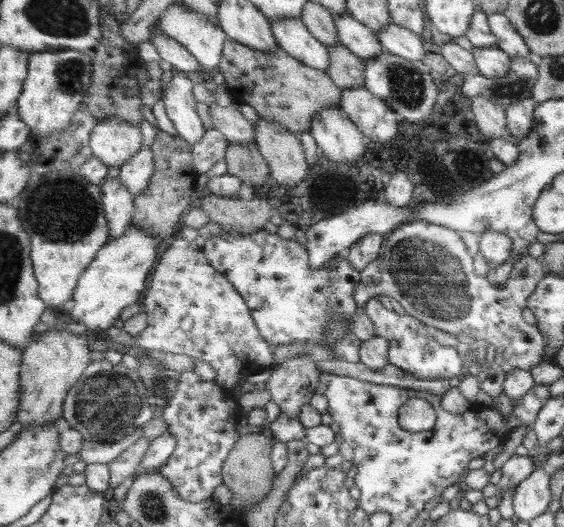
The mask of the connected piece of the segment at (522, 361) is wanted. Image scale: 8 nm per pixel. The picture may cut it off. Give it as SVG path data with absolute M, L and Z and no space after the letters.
M426 221L406 222L406 225L403 224L385 237L378 257L382 280L376 287L366 287L360 283L354 292L354 301L356 301L356 308L362 310L370 298L390 297L398 301L406 313L419 319L430 329L440 329L454 336L460 333L470 333L474 337L476 331L478 335L482 333L482 339L490 339L492 345L500 349L500 375L488 375L482 381L484 392L495 400L500 393L505 391L503 385L511 371L514 369L530 370L531 367L543 361L543 349L547 341L534 324L530 325L524 321L522 311L526 309L532 291L542 280L546 270L542 262L536 258L521 257L514 264L506 287L498 287L498 285L492 285L486 277L480 277L476 273L472 256L469 247L456 230Z

